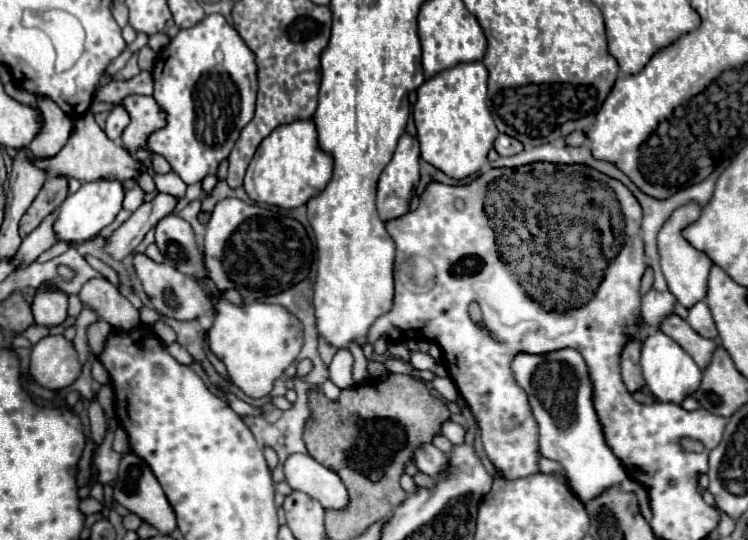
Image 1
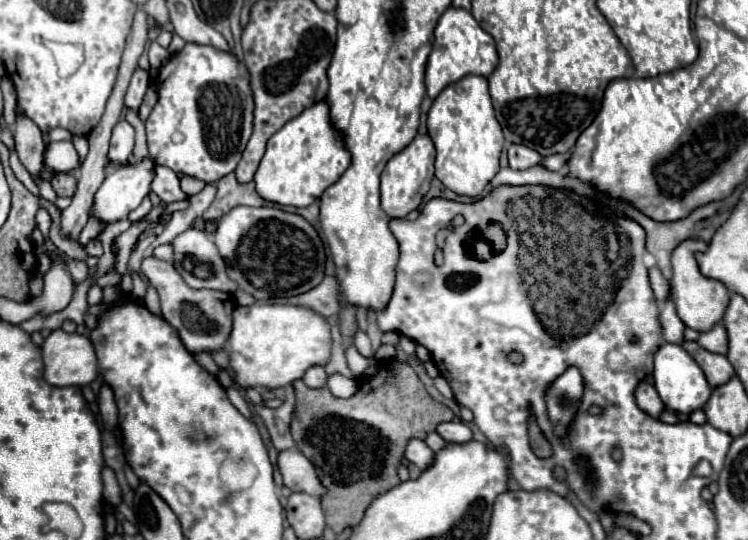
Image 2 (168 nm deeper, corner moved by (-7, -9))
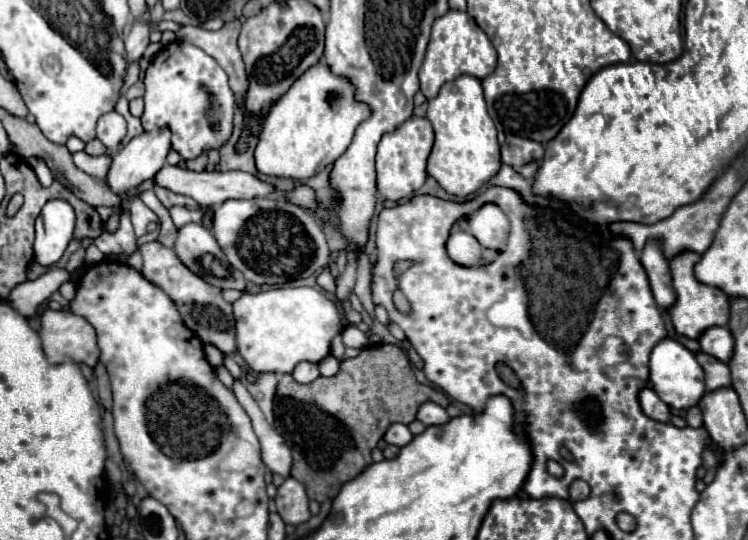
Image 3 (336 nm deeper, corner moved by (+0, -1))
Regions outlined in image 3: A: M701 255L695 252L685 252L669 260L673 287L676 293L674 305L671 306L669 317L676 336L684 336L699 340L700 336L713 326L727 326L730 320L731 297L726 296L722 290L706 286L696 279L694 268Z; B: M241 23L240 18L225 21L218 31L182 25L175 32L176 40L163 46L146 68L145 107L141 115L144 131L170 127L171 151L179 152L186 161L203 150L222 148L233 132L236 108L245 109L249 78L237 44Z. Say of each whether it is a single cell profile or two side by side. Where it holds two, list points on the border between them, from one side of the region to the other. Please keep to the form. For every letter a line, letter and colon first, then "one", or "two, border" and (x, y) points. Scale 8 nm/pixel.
A: one
B: two, border (176, 39), (189, 41), (197, 45), (222, 68), (226, 74), (236, 107)

